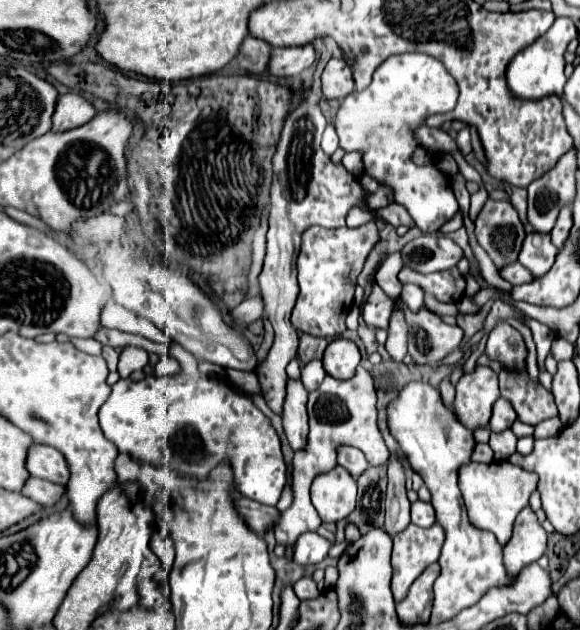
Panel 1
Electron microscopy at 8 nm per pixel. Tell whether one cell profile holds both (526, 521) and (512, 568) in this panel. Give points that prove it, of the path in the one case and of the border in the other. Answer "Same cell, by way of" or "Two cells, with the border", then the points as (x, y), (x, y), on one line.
Same cell, by way of (527, 547)

